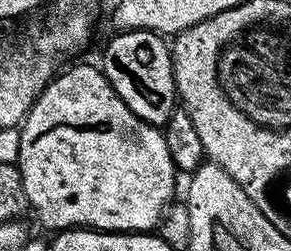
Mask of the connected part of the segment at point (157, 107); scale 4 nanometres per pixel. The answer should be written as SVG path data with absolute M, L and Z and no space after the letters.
M124 31L102 51L100 66L106 79L116 89L120 101L140 117L140 121L162 129L176 109L174 66L170 47L163 36L152 31Z

